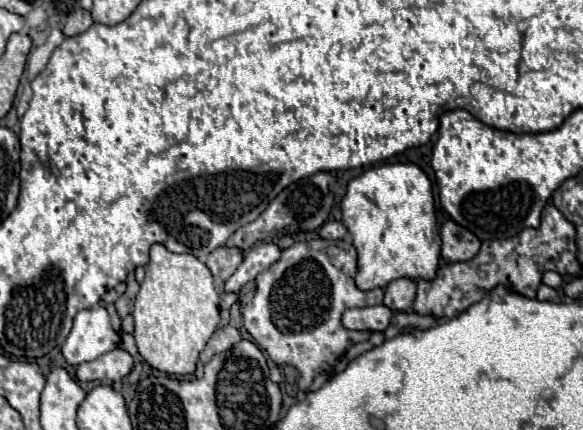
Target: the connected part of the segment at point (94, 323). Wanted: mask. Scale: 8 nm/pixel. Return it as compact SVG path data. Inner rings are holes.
M84 309L74 317L74 327L62 345L62 355L70 365L76 367L80 363L94 361L118 345L120 335L112 329L106 309Z

